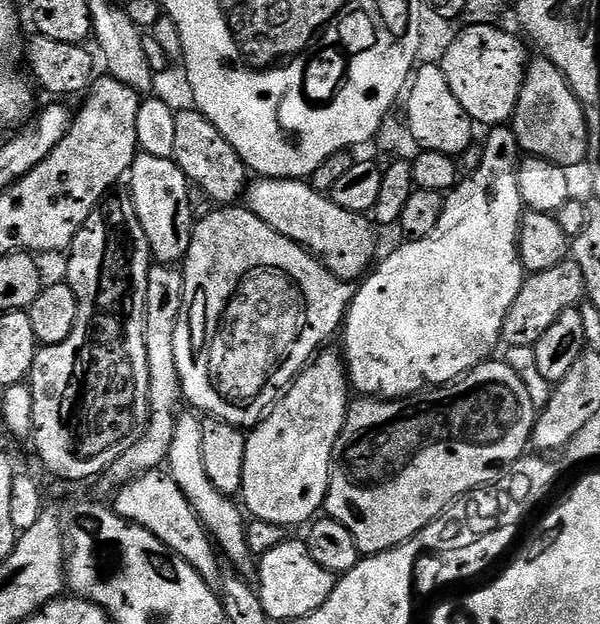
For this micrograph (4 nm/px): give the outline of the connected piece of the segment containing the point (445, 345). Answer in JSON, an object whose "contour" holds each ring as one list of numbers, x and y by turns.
{"contour":[[502,125,494,127,486,135,489,136,483,139,483,161,480,162,479,169,475,169,471,177,462,178,459,185,445,195,445,208,439,217,439,225,435,225,435,229,431,229,431,233,427,237,402,242,402,247,398,251,391,252,382,263,380,260,368,272,367,278,360,284,362,287,358,286,356,288,353,302,349,304,349,309,345,313,343,358,345,360,345,369,349,373,349,382,352,390,354,392,361,391,357,393,360,393,362,396,380,397,382,399,404,399,424,392,430,385,452,383,454,379,459,379,462,375,468,375,473,368,486,362,492,356,489,354,496,349,497,343,499,347,499,344,502,342,507,313,511,309,511,305,515,305,515,297,519,297,519,289,523,289,527,278,527,272,521,263,521,249,519,246,521,217,523,214,521,194,516,187,519,148,512,126]]}

